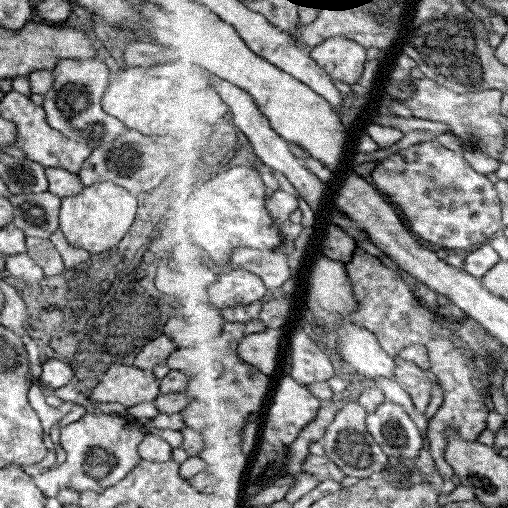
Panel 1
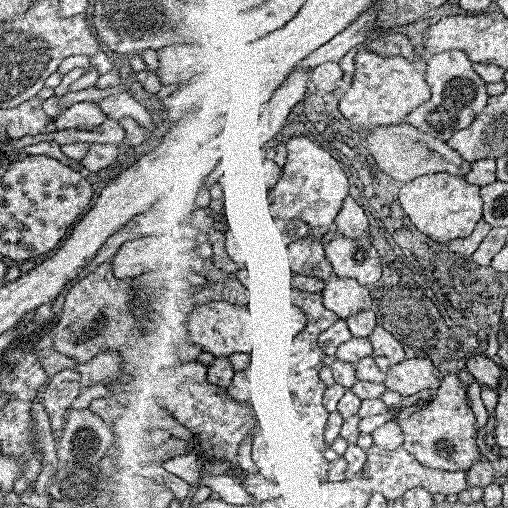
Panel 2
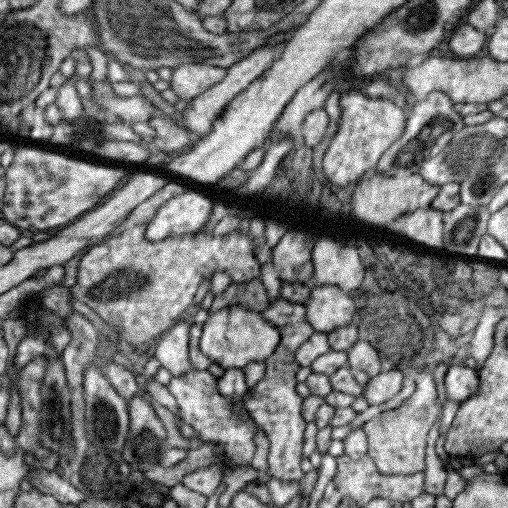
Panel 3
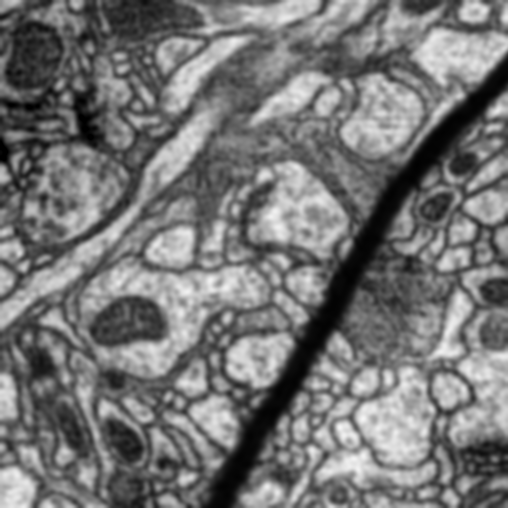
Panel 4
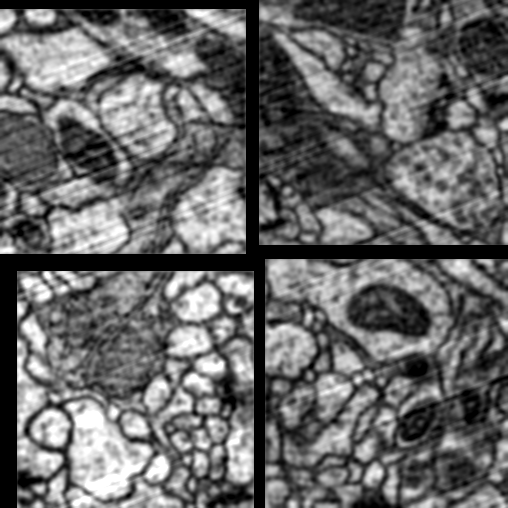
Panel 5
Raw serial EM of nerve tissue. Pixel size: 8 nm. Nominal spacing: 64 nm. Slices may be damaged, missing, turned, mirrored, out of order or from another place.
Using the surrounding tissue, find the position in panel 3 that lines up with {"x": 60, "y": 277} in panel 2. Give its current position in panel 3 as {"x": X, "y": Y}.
{"x": 79, "y": 242}

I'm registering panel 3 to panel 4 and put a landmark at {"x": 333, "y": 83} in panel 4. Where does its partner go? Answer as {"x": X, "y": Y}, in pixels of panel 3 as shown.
{"x": 318, "y": 107}

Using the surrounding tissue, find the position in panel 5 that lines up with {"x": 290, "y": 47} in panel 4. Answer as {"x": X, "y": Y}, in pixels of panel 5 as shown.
{"x": 215, "y": 53}

